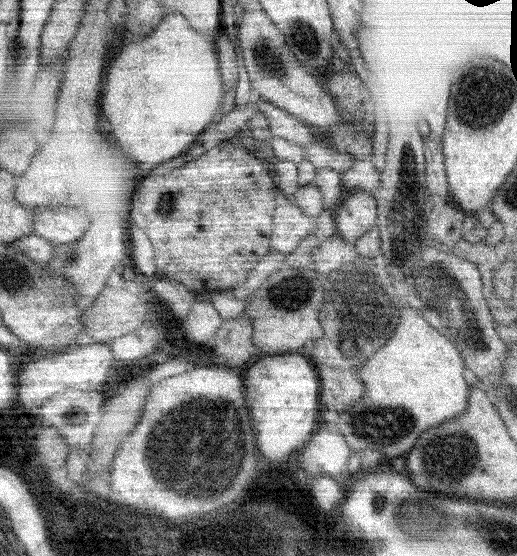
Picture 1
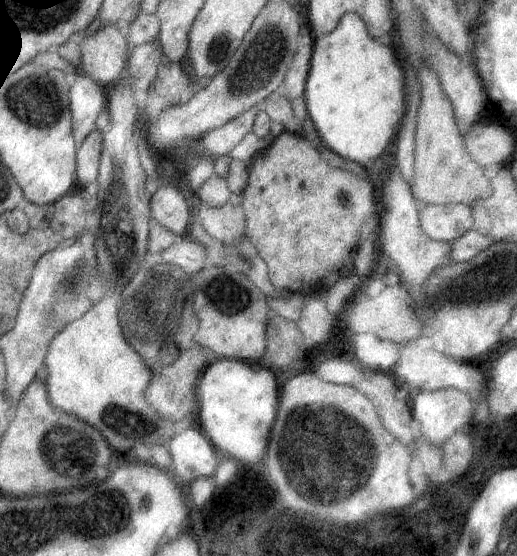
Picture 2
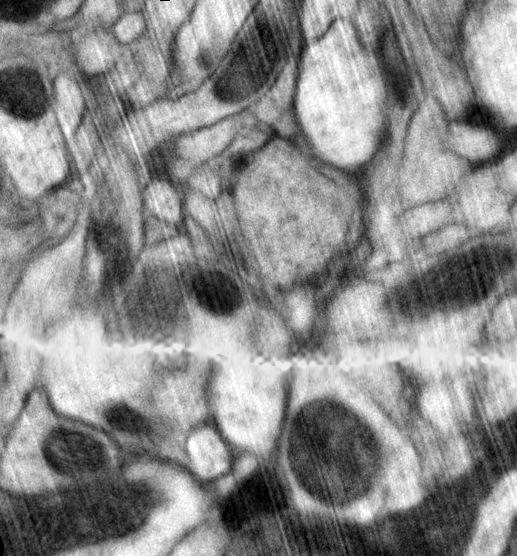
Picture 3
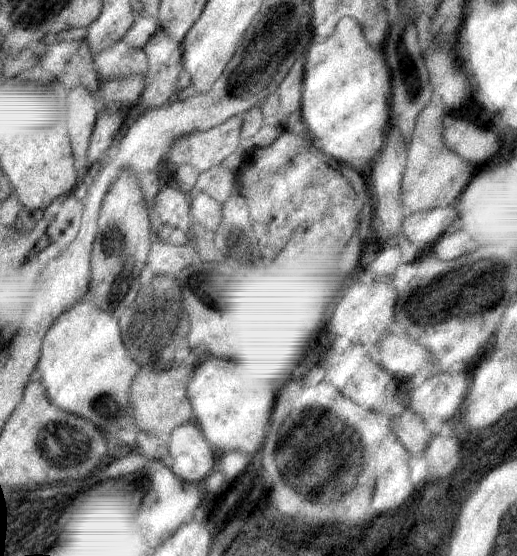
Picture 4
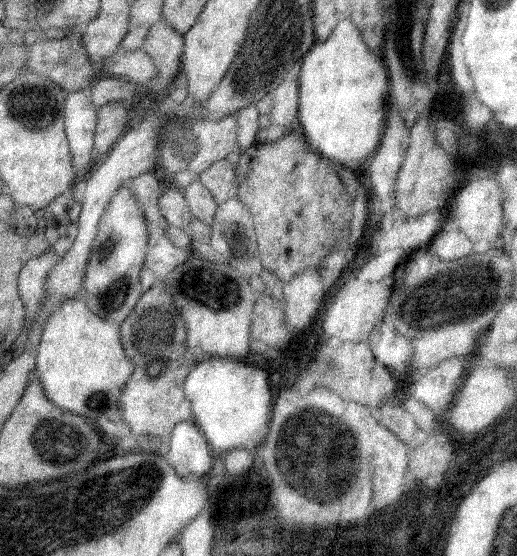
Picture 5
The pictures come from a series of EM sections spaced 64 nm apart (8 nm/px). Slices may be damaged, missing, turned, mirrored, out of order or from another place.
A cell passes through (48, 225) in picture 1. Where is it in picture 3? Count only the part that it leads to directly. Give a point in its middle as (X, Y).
(418, 221)

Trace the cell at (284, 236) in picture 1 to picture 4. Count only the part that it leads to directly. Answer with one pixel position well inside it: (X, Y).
(205, 211)

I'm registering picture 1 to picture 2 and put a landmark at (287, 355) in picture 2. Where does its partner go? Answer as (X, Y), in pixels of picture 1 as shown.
(239, 347)

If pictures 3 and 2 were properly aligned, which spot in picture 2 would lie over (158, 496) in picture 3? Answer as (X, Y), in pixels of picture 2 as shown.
(142, 497)

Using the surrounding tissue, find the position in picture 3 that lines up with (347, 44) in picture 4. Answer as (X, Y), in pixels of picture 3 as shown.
(339, 48)

